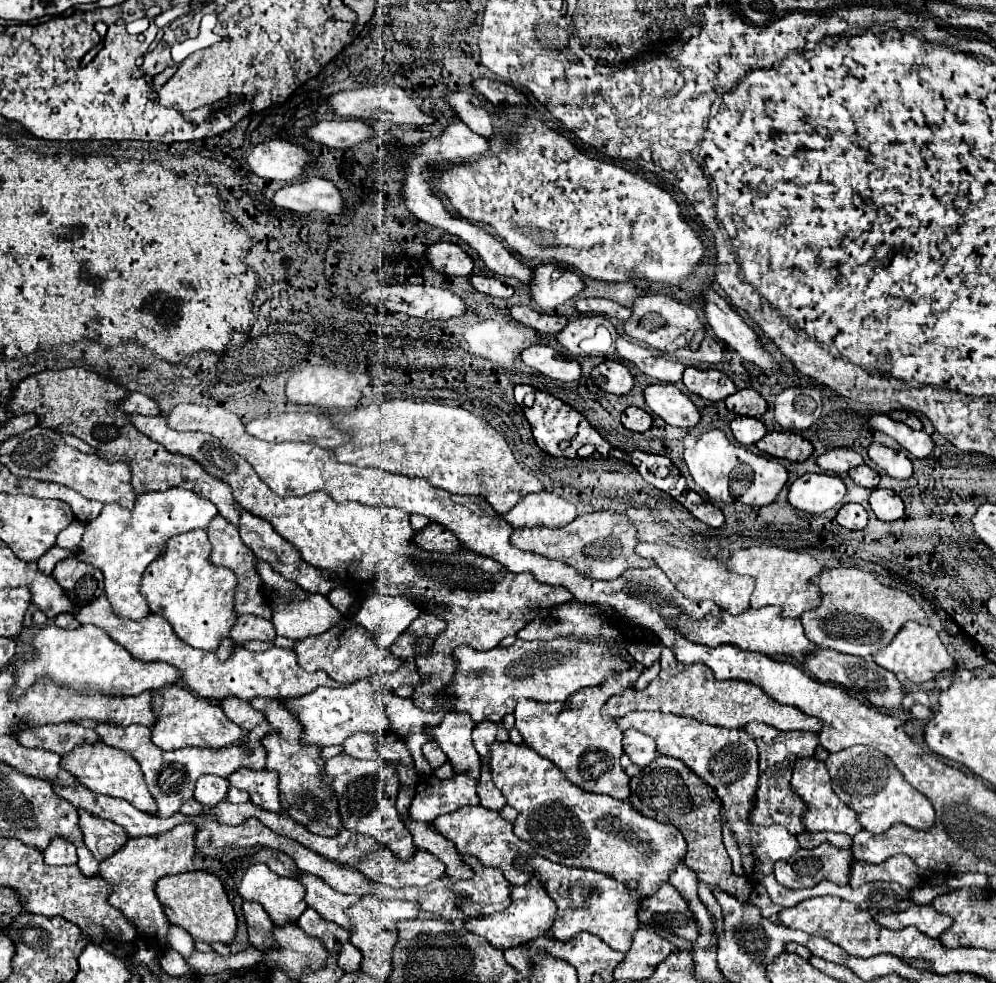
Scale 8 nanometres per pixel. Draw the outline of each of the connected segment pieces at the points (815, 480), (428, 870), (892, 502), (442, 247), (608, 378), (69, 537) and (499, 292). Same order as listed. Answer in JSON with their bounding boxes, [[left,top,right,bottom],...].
[[788,475,846,513],[354,847,446,889],[870,489,904,521],[428,243,474,275],[592,361,634,395],[56,521,84,551],[470,275,514,299]]

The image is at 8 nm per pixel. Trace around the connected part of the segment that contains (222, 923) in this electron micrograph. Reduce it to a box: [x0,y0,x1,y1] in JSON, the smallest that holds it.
[156,871,236,943]

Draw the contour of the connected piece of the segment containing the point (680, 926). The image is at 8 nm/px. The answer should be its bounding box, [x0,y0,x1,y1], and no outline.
[638,883,698,941]

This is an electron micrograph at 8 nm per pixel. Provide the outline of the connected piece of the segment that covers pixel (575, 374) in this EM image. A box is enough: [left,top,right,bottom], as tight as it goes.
[520,343,582,381]

